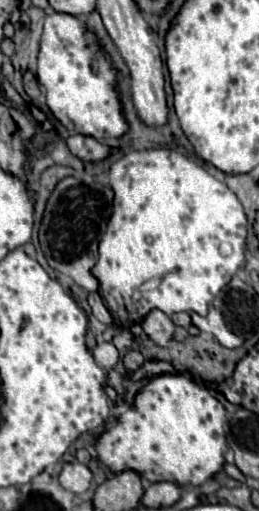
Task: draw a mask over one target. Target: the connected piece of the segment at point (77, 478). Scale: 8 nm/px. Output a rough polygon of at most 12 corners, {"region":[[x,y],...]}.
{"region":[[64,464],[58,480],[66,490],[82,494],[92,484],[88,466]]}

